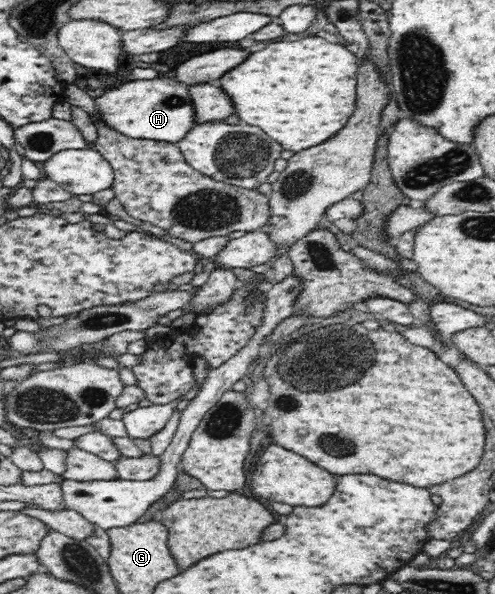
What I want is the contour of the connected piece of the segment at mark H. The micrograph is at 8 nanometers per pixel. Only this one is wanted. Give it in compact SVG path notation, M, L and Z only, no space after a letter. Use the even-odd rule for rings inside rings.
M172 78L134 80L96 98L103 123L130 138L177 143L197 124L188 86ZM150 82L150 86L146 86Z

